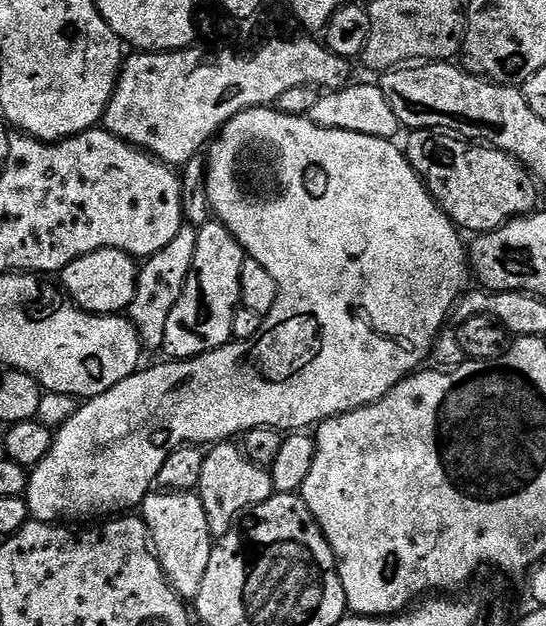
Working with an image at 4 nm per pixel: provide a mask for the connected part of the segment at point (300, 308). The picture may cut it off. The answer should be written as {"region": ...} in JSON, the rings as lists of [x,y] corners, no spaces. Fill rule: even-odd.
{"region":[[[254,107],[237,113],[237,117],[233,117],[219,130],[206,152],[207,159],[205,158],[207,196],[211,210],[214,218],[224,223],[229,233],[233,233],[244,252],[250,258],[261,261],[265,269],[269,269],[273,281],[277,281],[279,286],[277,305],[273,305],[269,321],[264,322],[259,334],[251,342],[232,341],[215,351],[198,355],[196,359],[166,361],[167,363],[159,363],[148,371],[140,369],[125,381],[113,385],[113,389],[79,405],[76,412],[54,432],[49,453],[45,453],[36,467],[30,468],[25,498],[34,522],[79,525],[84,521],[103,521],[108,517],[134,512],[142,508],[143,498],[152,494],[153,484],[161,473],[161,465],[165,465],[167,458],[177,448],[231,441],[258,427],[274,427],[280,433],[306,432],[327,419],[336,419],[339,415],[348,415],[351,411],[380,403],[403,380],[416,374],[426,364],[423,362],[430,357],[447,318],[452,318],[455,304],[468,290],[469,251],[465,243],[463,247],[464,236],[460,228],[435,204],[435,199],[428,193],[427,187],[408,161],[404,148],[397,144],[398,142],[390,139],[369,137],[365,133],[325,129],[309,117],[287,115],[271,107]]]}

